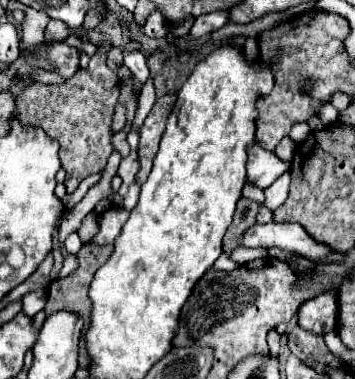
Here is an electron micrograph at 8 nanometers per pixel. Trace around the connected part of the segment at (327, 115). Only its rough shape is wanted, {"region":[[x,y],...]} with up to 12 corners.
{"region":[[322,103],[318,117],[324,125],[338,119],[338,109],[332,103]]}

